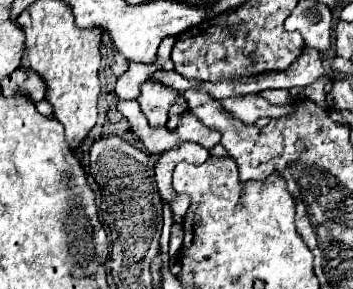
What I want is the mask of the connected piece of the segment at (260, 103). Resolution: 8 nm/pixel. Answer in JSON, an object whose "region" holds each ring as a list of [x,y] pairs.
{"region":[[[259,94],[227,98],[227,100],[221,100],[221,104],[225,106],[227,112],[231,112],[237,120],[241,120],[245,124],[255,124],[255,120],[263,118],[263,116],[279,118],[279,116],[291,114],[295,110],[295,106],[297,106],[297,102],[275,106],[275,104],[269,104],[265,98],[261,98]]]}

